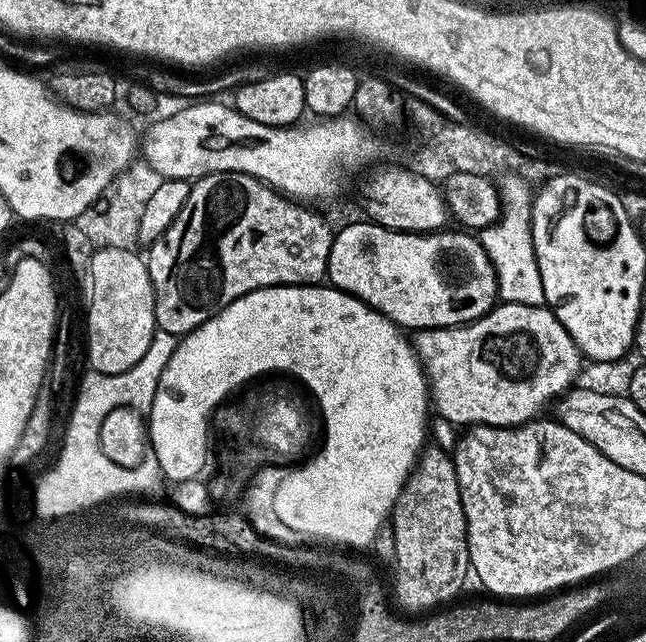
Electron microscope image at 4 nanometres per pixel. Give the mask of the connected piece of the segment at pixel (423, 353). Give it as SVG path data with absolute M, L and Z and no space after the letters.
M499 303L482 318L453 328L422 328L411 337L416 357L424 365L430 385L430 404L444 420L452 424L475 426L489 424L495 428L516 427L537 419L546 404L553 403L573 387L582 370L582 353L558 322L551 309L540 305Z

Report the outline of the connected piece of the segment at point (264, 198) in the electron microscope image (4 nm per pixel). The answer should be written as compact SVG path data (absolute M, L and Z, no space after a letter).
M215 172L209 176L202 176L192 184L190 194L178 210L174 222L164 232L160 239L154 241L147 249L146 261L149 270L150 282L153 284L154 302L156 303L156 327L161 332L169 332L178 338L183 338L188 333L194 331L198 326L202 326L210 317L216 316L223 308L230 306L239 296L245 296L248 292L253 292L259 288L277 288L279 284L320 284L325 279L328 271L328 259L330 258L330 246L334 228L331 228L318 213L315 207L305 206L279 192L274 188L255 180L252 176L247 176L241 172Z

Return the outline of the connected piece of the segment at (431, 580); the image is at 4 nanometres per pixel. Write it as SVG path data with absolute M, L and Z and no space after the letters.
M436 446L425 447L396 500L390 525L396 546L392 563L395 605L405 613L422 614L453 601L462 592L463 575L470 562L461 488L455 459L449 453Z

